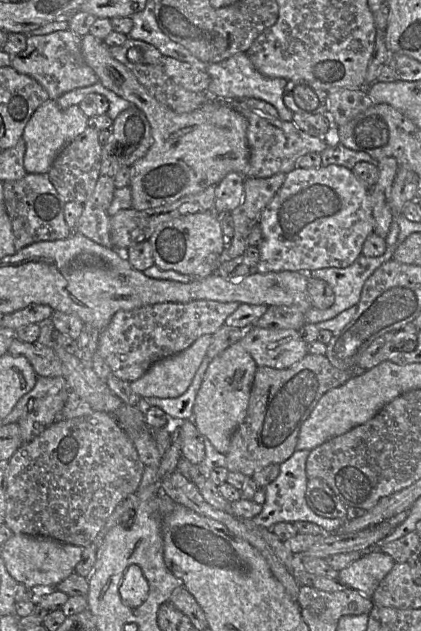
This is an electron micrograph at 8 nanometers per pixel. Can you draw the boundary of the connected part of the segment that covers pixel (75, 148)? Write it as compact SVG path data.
M87 127L85 131L60 151L47 172L49 179L63 202L74 201L84 204L92 194L101 166L103 145L99 142L100 131L92 127Z

